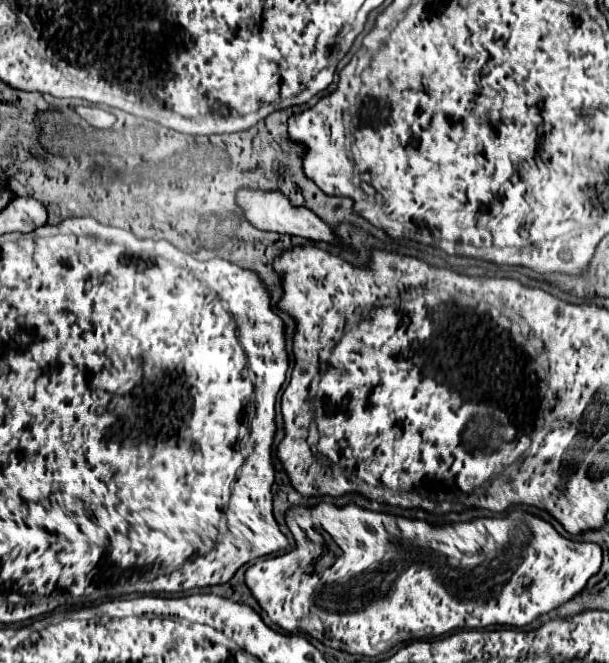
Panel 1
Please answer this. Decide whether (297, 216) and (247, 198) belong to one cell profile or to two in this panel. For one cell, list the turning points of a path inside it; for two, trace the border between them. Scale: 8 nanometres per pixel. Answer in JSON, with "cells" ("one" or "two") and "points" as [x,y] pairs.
{"cells":"one","points":[[273,212]]}

